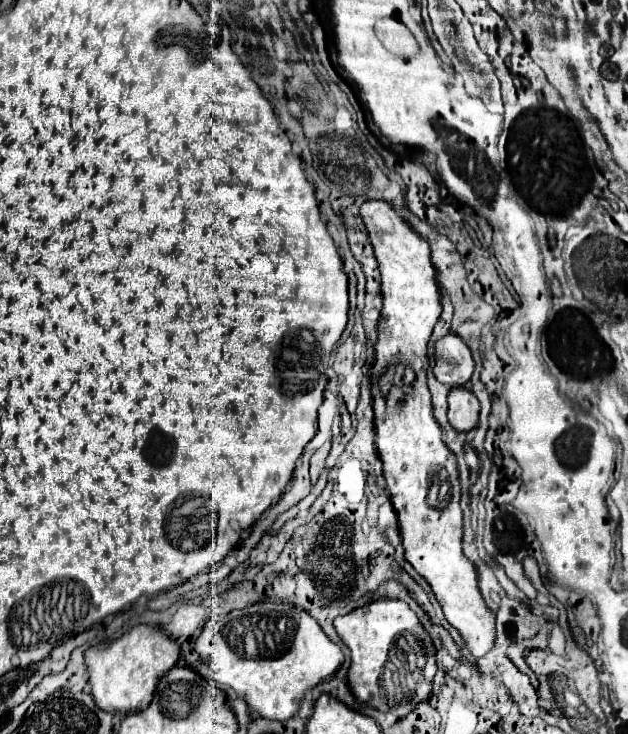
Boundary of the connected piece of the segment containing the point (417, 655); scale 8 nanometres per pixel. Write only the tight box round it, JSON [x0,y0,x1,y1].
[333,599,437,717]

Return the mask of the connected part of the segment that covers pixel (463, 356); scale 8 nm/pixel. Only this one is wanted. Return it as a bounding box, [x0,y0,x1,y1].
[435,333,473,387]

